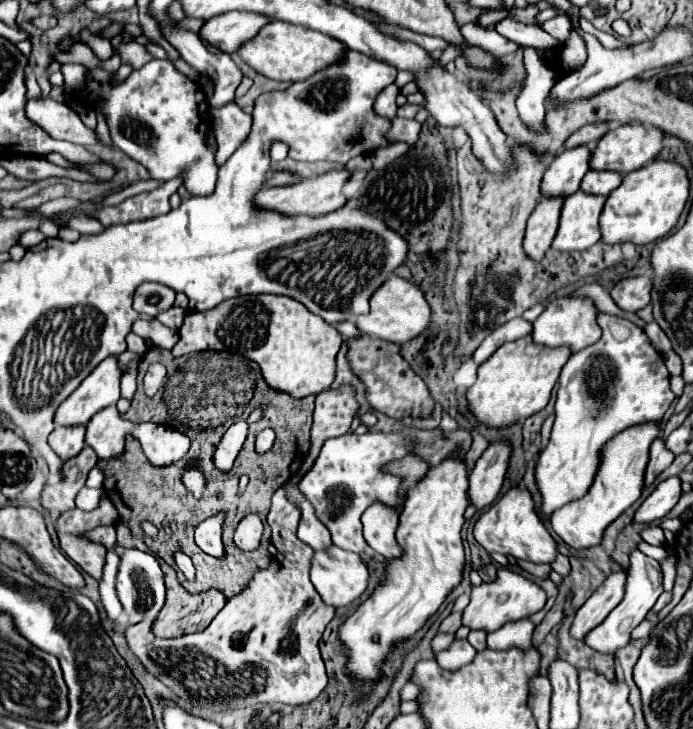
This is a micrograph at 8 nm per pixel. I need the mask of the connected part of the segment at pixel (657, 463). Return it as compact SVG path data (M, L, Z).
M656 439L650 447L650 461L648 461L648 467L646 467L646 477L644 477L644 483L646 485L652 485L652 481L674 461L674 455L668 451L666 447L666 441L664 439Z

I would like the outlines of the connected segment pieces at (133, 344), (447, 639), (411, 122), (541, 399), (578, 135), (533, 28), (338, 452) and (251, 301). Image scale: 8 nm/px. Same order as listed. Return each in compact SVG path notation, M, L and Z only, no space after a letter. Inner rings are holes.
M128 333L126 343L128 343L128 351L132 351L132 353L144 353L144 349L146 349L144 339L138 337L136 333Z
M438 633L438 635L434 637L434 641L432 641L434 653L438 653L438 651L442 651L442 649L448 649L452 641L454 641L454 633Z
M396 117L394 119L394 125L392 125L390 133L388 133L388 139L392 143L404 141L404 143L412 145L418 139L420 129L422 129L422 125L416 119L400 119L400 117Z
M526 335L512 343L504 343L490 355L490 359L486 359L478 367L478 381L466 391L468 409L482 425L494 429L510 427L542 411L550 401L552 387L556 385L560 369L568 361L568 357L570 357L568 347L548 349L534 343L532 335Z
M590 123L580 127L578 131L574 131L566 141L564 147L572 149L572 147L580 147L580 145L594 145L602 135L606 133L606 123Z
M510 17L502 19L498 25L496 25L496 31L508 39L512 39L514 43L522 45L522 47L534 47L534 49L552 49L552 51L558 51L562 47L562 43L552 37L550 33L546 33L540 25L524 25L524 23L518 23Z
M346 433L342 437L326 439L320 449L320 455L312 469L302 477L298 489L302 495L312 503L318 519L328 527L332 533L332 541L336 547L346 551L362 553L366 541L362 537L362 523L360 517L372 501L382 501L388 505L396 505L398 485L400 479L382 473L382 465L392 459L400 459L410 451L408 443L402 435L386 435L386 433L366 433L354 435Z
M242 295L242 297L222 301L212 311L202 311L202 313L188 311L178 335L180 341L172 347L174 357L182 357L194 351L206 351L206 349L238 353L260 365L262 377L268 383L268 387L274 387L276 391L286 391L288 395L294 395L294 399L304 399L308 395L318 395L330 389L334 381L334 367L336 367L334 359L338 349L342 347L342 335L334 327L330 327L330 323L318 319L318 315L302 307L302 303L284 295L248 295L248 297Z

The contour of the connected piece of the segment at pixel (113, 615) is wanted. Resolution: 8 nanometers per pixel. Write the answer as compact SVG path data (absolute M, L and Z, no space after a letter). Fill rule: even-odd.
M110 551L106 555L106 565L104 565L104 575L100 579L100 601L106 609L106 615L110 621L116 621L122 613L122 605L116 597L116 589L114 589L114 583L116 583L116 573L118 573L118 565L120 565L120 557L118 553Z

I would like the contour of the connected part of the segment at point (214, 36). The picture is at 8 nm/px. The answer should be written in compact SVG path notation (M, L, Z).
M230 11L226 15L216 15L208 19L198 31L198 35L208 45L224 53L234 53L242 43L252 39L268 21L270 17L262 17L258 13Z

